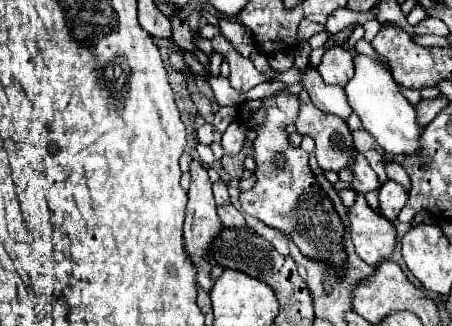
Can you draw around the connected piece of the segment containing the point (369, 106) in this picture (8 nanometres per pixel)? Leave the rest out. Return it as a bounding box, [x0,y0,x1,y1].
[344,55,420,155]

